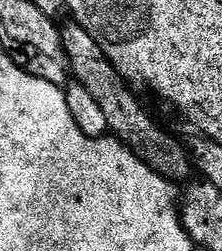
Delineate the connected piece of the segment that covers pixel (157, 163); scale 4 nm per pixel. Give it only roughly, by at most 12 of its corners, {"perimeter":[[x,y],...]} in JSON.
{"perimeter":[[80,24],[62,25],[69,72],[108,133],[172,182],[193,169]]}

